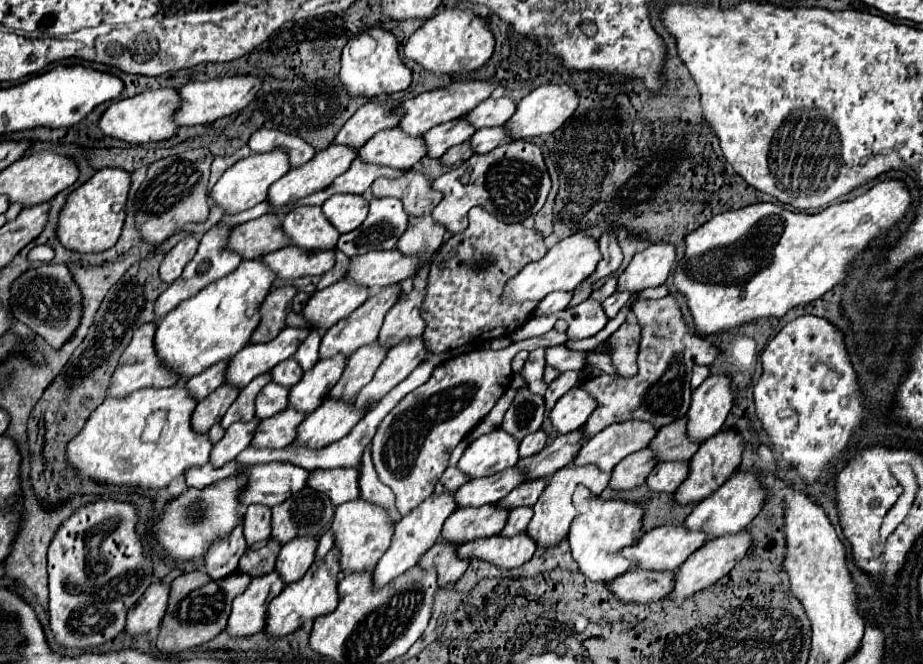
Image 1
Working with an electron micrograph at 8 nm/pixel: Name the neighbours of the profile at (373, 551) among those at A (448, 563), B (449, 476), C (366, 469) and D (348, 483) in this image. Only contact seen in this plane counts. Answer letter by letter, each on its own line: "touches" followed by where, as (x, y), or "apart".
A: apart
B: apart
C: touches (378, 506)
D: touches (346, 502)

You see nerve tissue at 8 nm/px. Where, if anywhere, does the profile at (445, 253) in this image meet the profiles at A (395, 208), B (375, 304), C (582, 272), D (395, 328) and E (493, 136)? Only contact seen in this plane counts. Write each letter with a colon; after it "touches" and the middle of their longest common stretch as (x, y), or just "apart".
A: apart
B: apart
C: touches (513, 276)
D: touches (421, 304)
E: apart

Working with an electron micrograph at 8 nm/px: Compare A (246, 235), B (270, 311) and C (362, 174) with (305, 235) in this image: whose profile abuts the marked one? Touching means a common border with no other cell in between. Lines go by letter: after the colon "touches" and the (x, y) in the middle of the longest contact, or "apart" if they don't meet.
A: touches (283, 232)
B: apart
C: touches (310, 204)

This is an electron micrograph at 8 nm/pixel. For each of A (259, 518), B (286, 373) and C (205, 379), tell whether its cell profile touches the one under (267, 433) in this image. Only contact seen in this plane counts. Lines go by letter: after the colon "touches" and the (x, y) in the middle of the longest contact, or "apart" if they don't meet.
A: apart
B: apart
C: apart

